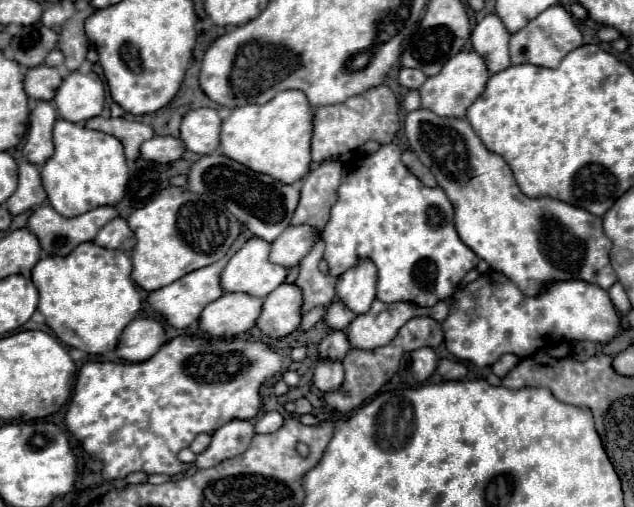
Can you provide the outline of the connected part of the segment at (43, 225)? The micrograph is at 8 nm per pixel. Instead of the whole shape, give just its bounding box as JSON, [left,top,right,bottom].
[27,205,117,255]

